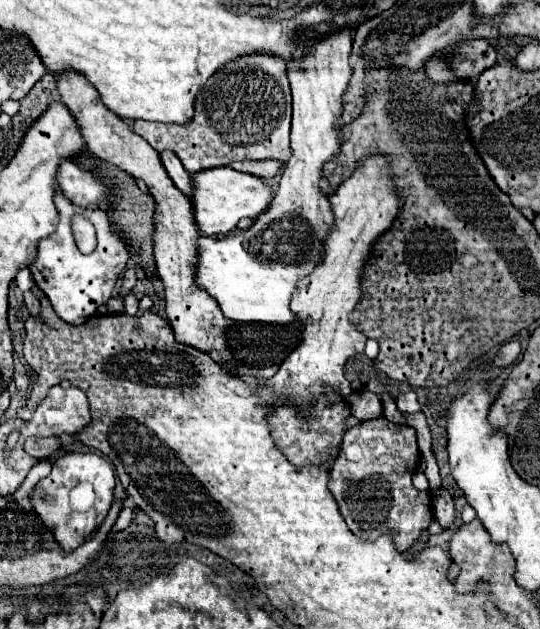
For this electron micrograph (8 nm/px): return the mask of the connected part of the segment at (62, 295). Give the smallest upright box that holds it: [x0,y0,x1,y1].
[29,188,129,324]

